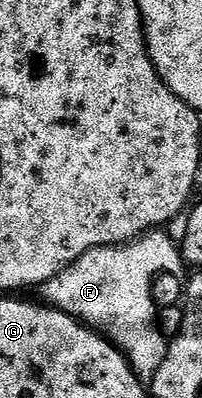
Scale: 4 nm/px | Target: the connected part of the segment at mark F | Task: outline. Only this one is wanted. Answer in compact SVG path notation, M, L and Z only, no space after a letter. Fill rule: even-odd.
M156 228L133 242L90 250L37 290L46 305L73 316L112 342L127 357L136 376L144 380L157 376L169 345L168 335L163 335L159 327L161 314L154 300L155 278L161 274L179 276L185 270L180 243L167 232Z

